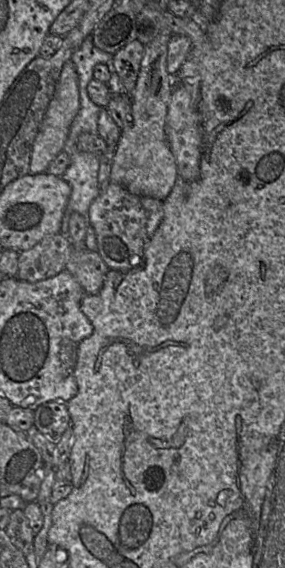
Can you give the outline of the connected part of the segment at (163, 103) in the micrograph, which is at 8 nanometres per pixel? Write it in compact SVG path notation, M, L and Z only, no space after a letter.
M160 33L145 46L136 87L129 94L133 122L121 128L110 181L125 187L132 194L164 201L178 177L175 157L167 141L165 125L175 78L167 70L167 52L171 33Z

